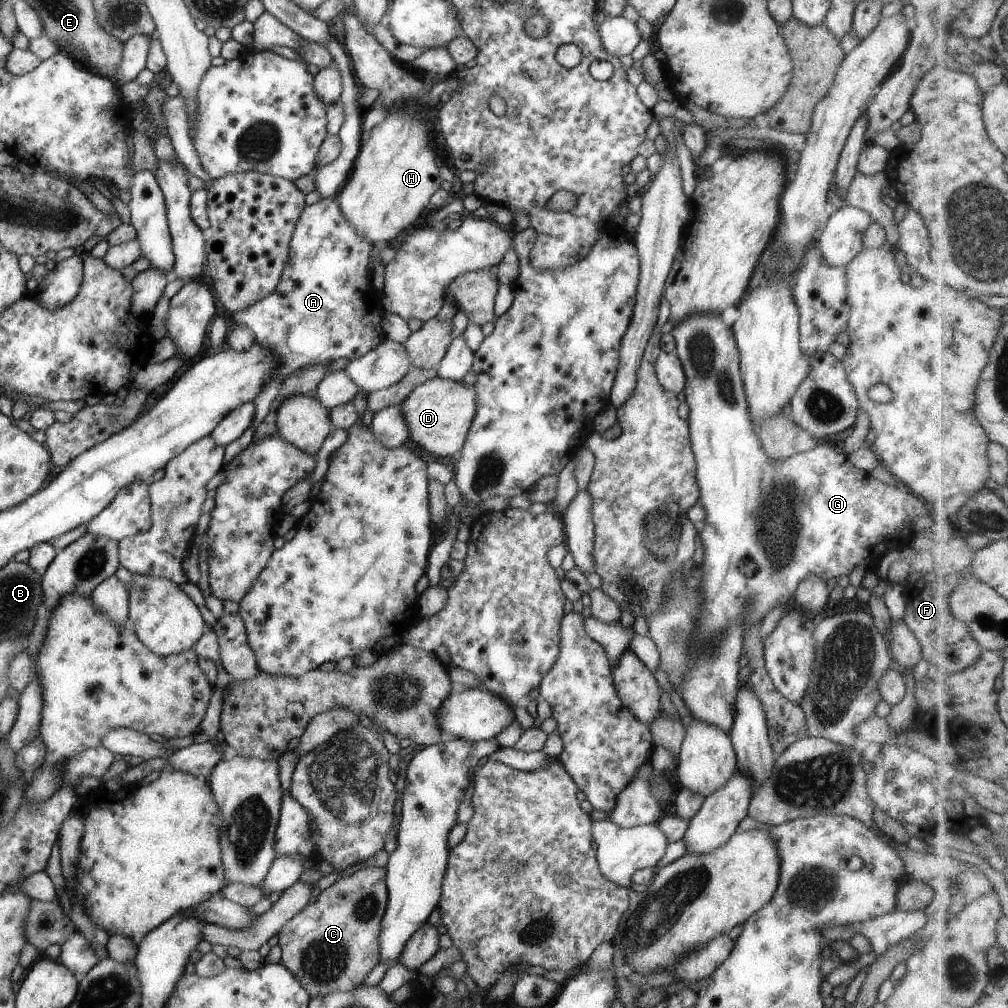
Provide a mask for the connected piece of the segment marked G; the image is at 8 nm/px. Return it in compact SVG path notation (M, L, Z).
M693 314L687 316L683 322L679 322L675 328L670 332L675 340L675 348L673 353L677 356L685 376L685 386L683 393L685 393L685 403L688 407L688 430L689 440L691 444L691 452L694 456L695 462L695 484L699 490L699 499L697 503L705 511L705 518L698 524L697 542L698 549L698 567L699 567L699 588L697 594L701 598L699 602L699 614L693 620L693 630L689 634L689 642L687 642L687 650L689 650L689 658L687 658L687 670L683 676L679 676L679 686L676 692L681 697L685 708L688 710L691 717L702 722L707 722L712 726L717 726L723 732L729 733L731 728L731 717L733 717L733 698L735 698L735 690L738 688L737 674L739 666L737 664L739 656L743 654L743 634L747 634L747 628L753 624L760 624L765 615L775 606L790 605L793 592L799 586L800 581L807 578L807 576L816 576L823 579L825 582L830 578L839 576L848 576L853 568L859 565L865 565L866 573L876 574L877 564L885 554L892 550L903 550L906 548L905 542L911 538L909 532L909 522L915 516L927 516L936 511L948 511L948 508L937 508L929 506L920 497L901 490L903 488L899 485L888 485L879 480L872 478L868 472L863 472L855 468L847 460L847 455L839 452L833 446L825 446L820 441L817 441L815 446L809 450L801 452L800 454L793 454L789 458L783 460L771 460L765 452L763 446L759 442L757 431L751 422L751 414L749 414L749 404L745 398L743 391L743 384L739 370L739 358L737 348L733 342L733 336L729 332L729 328L723 324L720 316L711 316L711 314Z

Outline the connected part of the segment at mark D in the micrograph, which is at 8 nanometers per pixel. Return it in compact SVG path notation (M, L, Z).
M435 376L415 386L406 395L403 402L399 404L399 412L403 416L409 440L440 461L457 455L463 447L467 430L475 415L473 385L465 386L462 382L443 380Z

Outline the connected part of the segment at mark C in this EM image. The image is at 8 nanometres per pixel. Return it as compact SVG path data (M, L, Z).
M359 865L338 877L325 890L316 892L317 900L313 904L308 903L279 928L276 934L281 951L280 964L287 972L291 972L310 998L321 998L333 992L349 992L360 985L367 972L378 964L377 936L388 898L385 878L384 866L378 868Z

